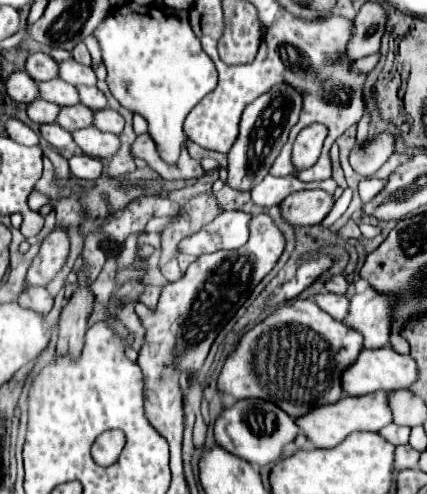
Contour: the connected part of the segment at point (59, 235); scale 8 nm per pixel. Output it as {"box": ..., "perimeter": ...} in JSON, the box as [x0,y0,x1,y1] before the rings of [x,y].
{"box":[26,227,68,285],"perimeter":[[[56,227],[42,243],[38,257],[28,269],[26,285],[46,285],[64,265],[68,257],[68,237],[66,231]]]}

